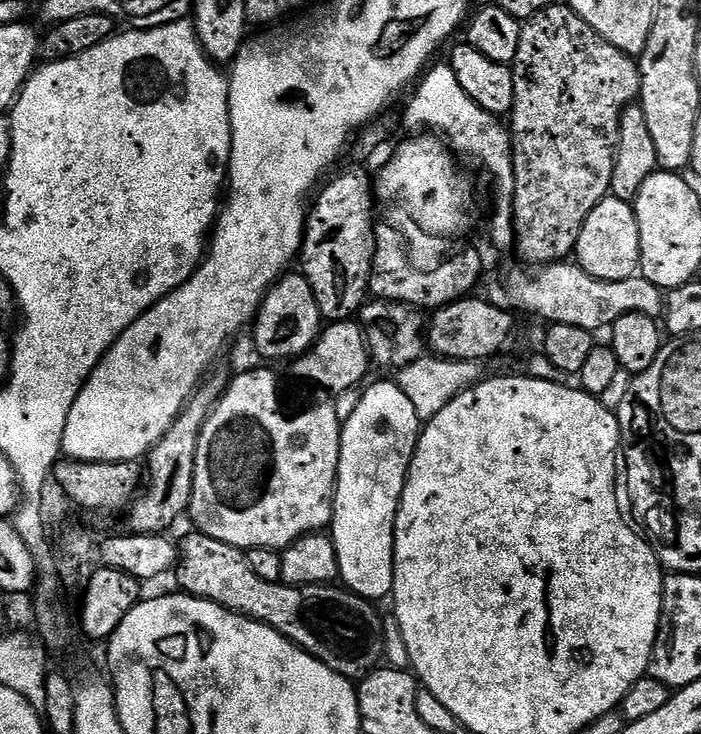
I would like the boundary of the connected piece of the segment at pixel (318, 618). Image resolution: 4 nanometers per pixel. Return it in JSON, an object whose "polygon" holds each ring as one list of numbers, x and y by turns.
{"polygon":[[192,530,192,533,185,538,184,541,179,541,178,544,178,567,175,569,174,575,176,574,176,580,181,584,183,591,187,595,195,596,198,600,209,600,215,604,220,604,226,610,231,612,237,612,240,616,248,616,252,620,257,620,264,624,265,629,277,632,284,636,285,641,291,642,299,651,309,652,316,659,323,662,330,670,334,670,338,674,347,676,349,678,360,678,365,674,373,671,381,663,384,653,384,628,385,621,380,621,380,616,376,613,377,605,369,599,364,599,361,596,356,595,353,591,349,591,344,586,333,586,332,584,307,584,299,588,293,584,286,584,283,582,266,582,262,578,258,578,258,574,254,574,254,570,250,566,248,561,248,553,243,548,235,548,230,546,226,542,218,542,218,538,210,538,205,532,199,530]]}

